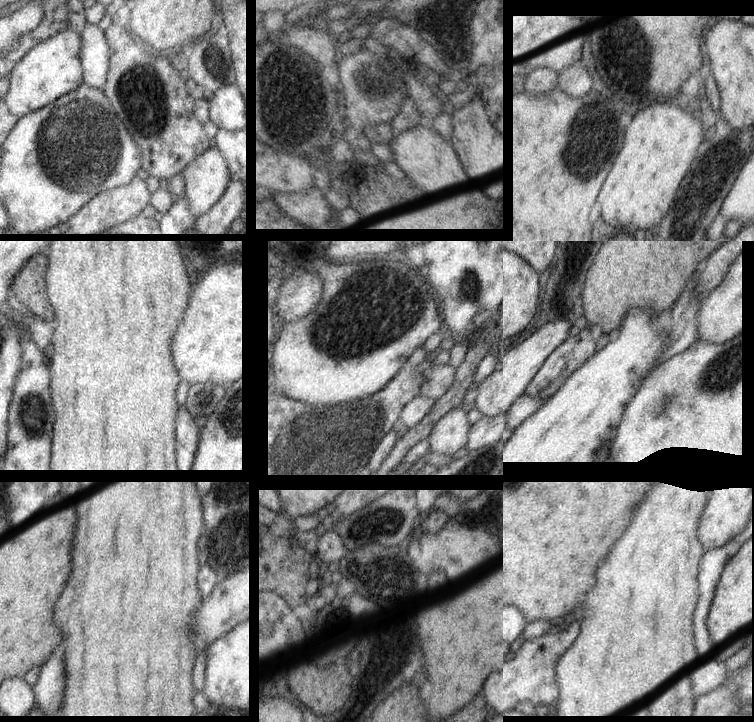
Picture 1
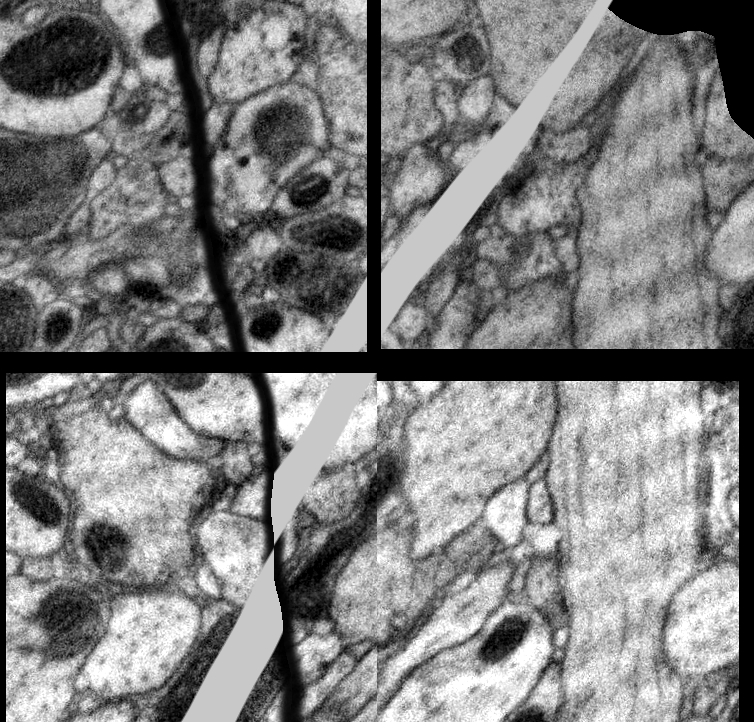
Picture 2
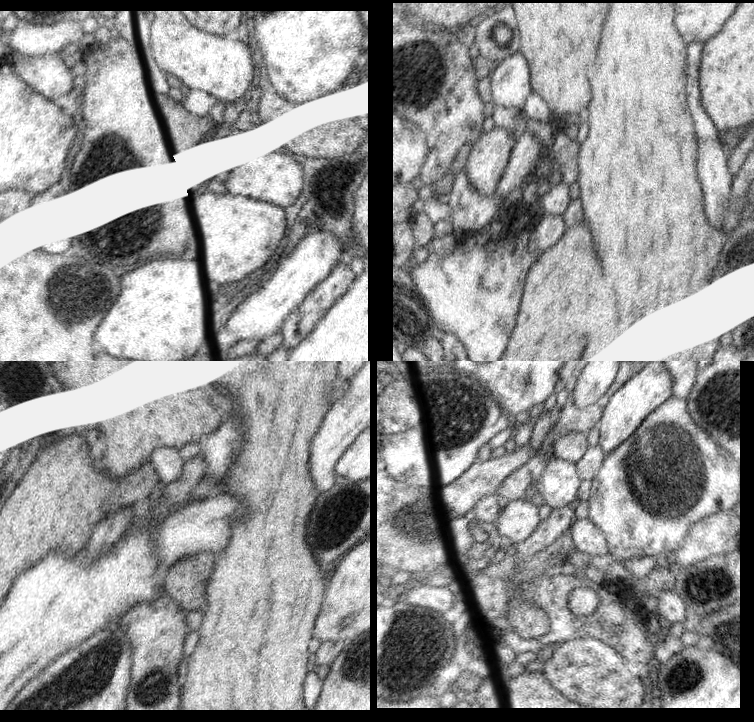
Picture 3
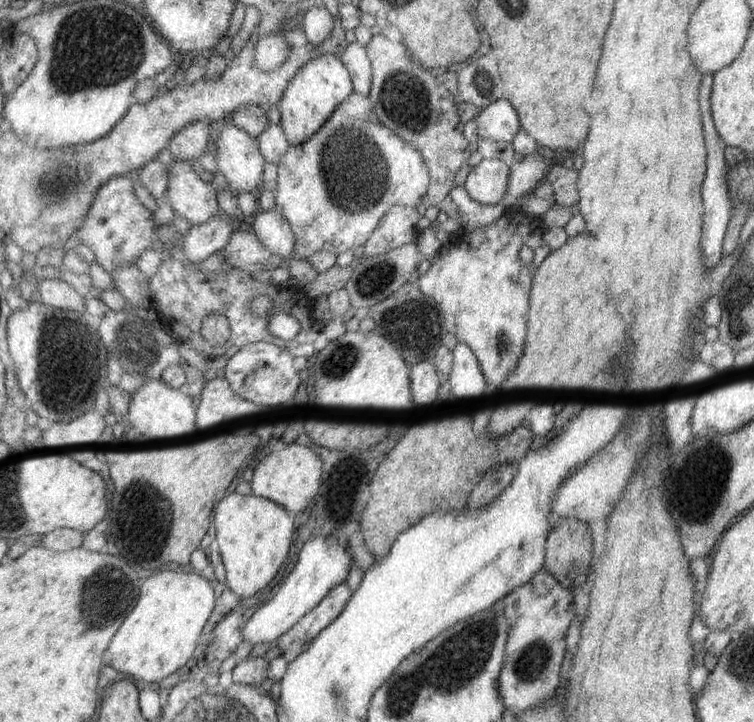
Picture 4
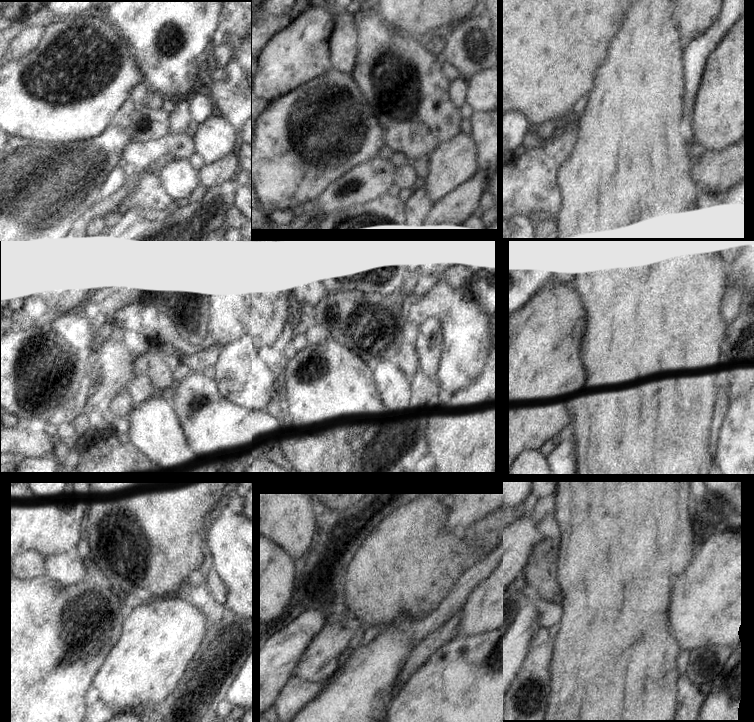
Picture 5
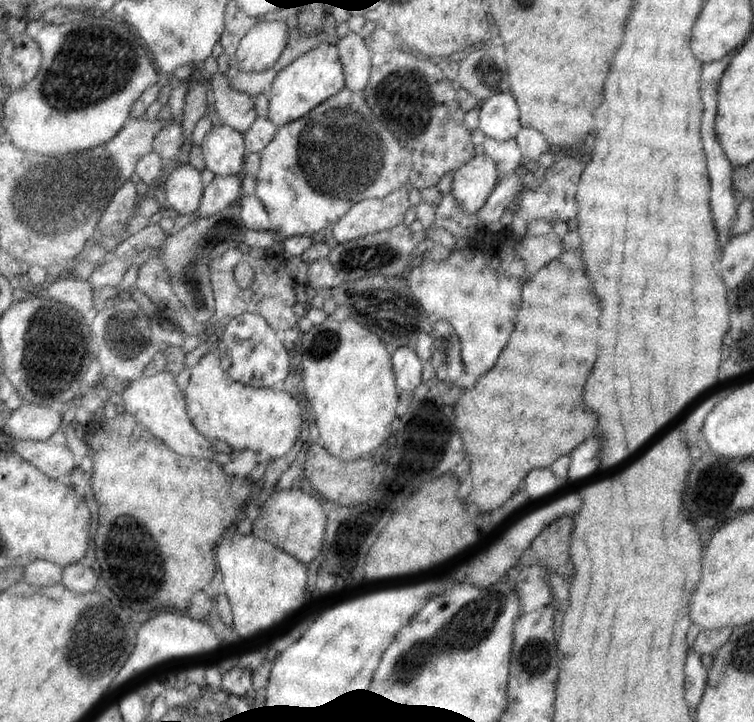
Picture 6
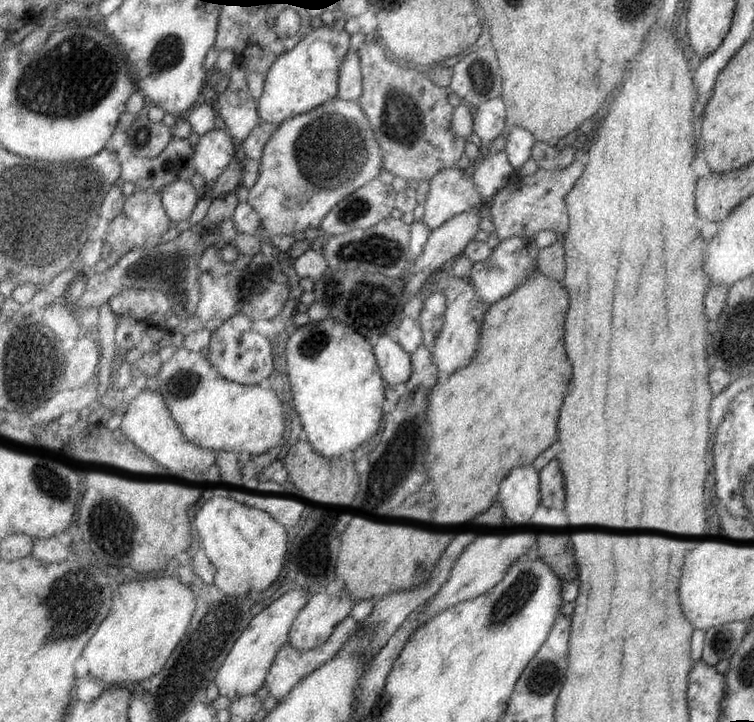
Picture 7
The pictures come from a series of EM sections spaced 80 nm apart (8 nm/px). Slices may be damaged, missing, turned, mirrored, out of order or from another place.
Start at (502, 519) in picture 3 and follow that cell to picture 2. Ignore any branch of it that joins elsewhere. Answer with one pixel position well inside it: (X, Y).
(181, 178)

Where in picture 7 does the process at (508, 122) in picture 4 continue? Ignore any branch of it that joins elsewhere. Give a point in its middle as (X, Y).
(488, 118)

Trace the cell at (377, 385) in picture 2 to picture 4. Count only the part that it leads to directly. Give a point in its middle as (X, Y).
(428, 384)

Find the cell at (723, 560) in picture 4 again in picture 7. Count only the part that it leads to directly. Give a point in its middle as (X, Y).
(730, 577)

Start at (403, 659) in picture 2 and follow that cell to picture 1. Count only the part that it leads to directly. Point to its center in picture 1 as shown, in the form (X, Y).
(728, 310)

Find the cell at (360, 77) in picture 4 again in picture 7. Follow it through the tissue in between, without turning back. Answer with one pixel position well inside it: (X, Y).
(351, 86)

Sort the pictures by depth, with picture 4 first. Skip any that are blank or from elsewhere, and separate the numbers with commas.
4, 3, 6, 1, 5, 7, 2

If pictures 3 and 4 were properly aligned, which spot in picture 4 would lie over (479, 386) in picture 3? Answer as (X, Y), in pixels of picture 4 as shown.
(131, 17)

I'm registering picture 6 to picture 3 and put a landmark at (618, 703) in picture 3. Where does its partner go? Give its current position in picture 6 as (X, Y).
(272, 376)

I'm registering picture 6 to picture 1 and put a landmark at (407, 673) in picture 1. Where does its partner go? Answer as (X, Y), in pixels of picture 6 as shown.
(438, 473)

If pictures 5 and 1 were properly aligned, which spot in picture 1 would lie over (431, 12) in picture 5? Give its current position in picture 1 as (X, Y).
(173, 30)

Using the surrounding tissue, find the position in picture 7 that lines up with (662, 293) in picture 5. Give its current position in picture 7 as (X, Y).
(651, 275)

